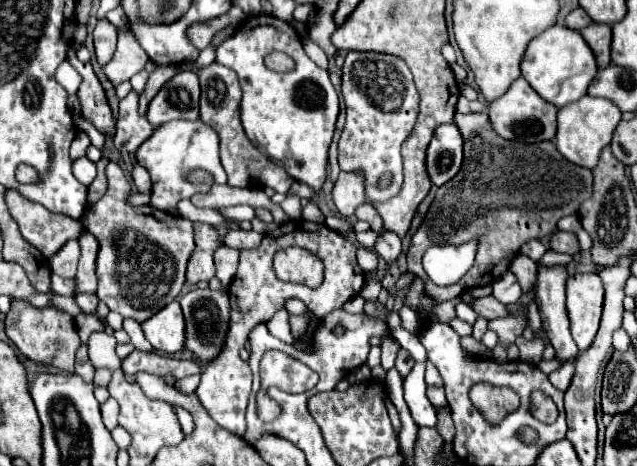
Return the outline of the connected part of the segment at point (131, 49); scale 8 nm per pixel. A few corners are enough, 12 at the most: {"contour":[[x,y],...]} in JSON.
{"contour":[[118,34],[118,50],[102,70],[114,86],[144,70],[148,56],[132,36]]}

